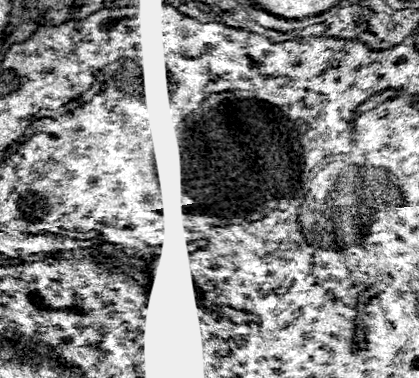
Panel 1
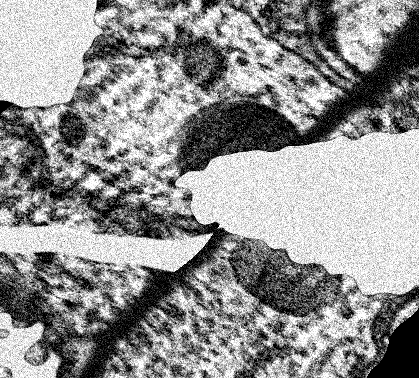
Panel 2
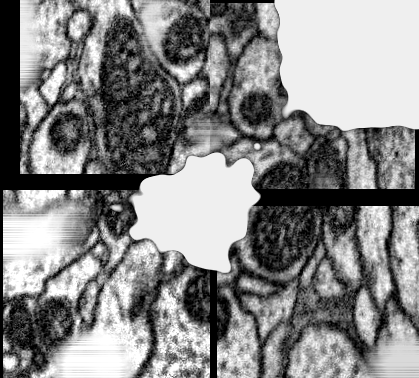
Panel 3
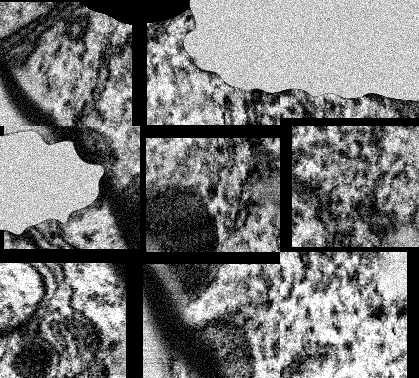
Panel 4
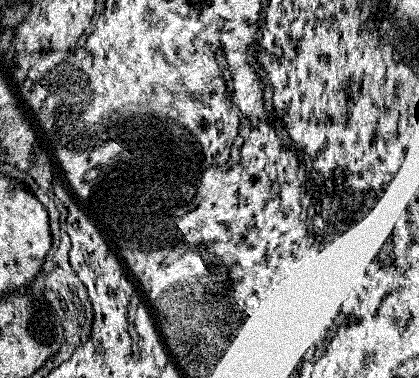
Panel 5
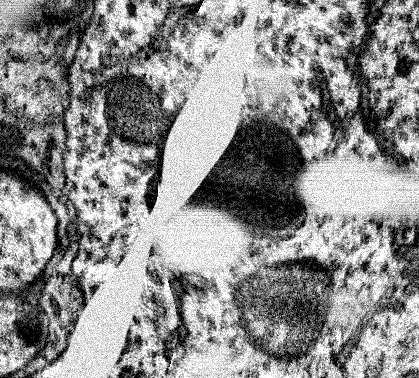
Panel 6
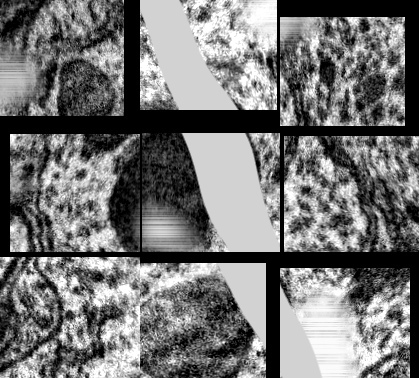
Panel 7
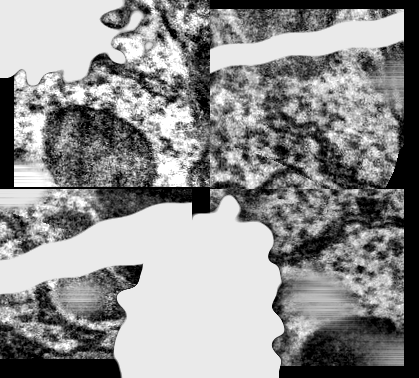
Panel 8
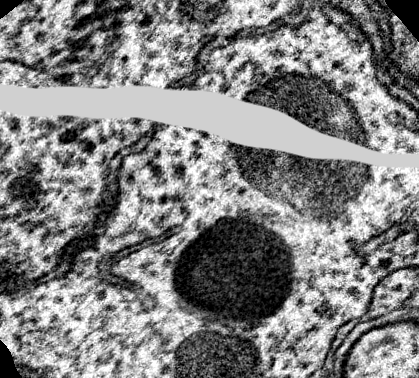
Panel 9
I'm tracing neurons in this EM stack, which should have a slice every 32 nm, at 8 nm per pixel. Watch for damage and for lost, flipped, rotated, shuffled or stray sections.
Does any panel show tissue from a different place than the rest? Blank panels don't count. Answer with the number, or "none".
3

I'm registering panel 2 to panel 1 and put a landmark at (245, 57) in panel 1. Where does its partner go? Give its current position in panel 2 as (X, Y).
(286, 79)

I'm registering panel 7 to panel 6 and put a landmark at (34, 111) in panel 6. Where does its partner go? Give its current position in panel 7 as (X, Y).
(15, 140)

